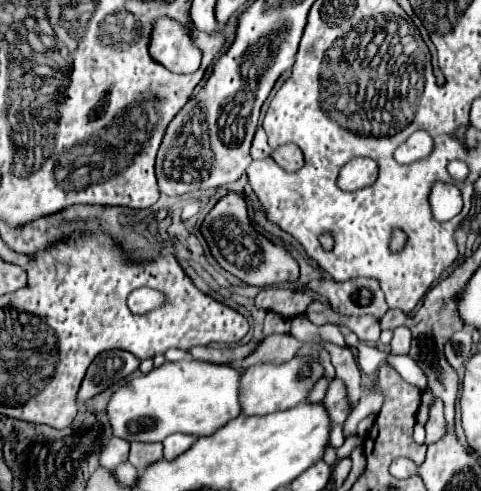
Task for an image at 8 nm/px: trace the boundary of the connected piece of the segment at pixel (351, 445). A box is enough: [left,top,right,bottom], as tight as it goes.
[338,435,362,457]

